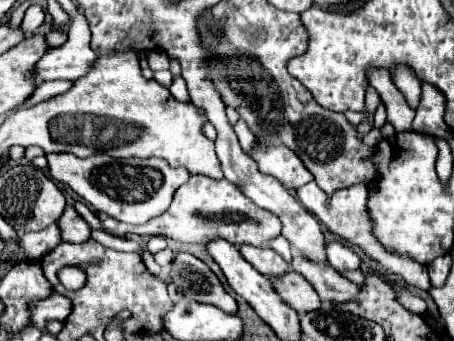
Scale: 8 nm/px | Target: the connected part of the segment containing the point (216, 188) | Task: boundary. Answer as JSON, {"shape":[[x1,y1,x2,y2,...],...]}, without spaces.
{"shape":[[190,177,188,183,180,185,180,189,174,193,174,201,170,203,168,211,152,221,148,221,142,227,126,225,120,221,114,221,112,217,106,217,102,225,118,235,160,235,160,237,170,237,182,243,210,243,212,239,224,239,234,245,260,245,260,231,280,231,282,223,274,213,268,209,262,209,254,205,234,183,220,179,208,179,208,177]]}

